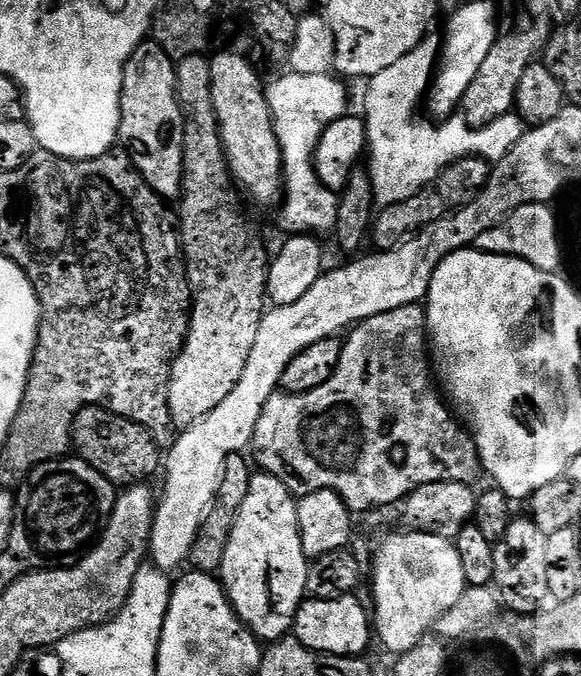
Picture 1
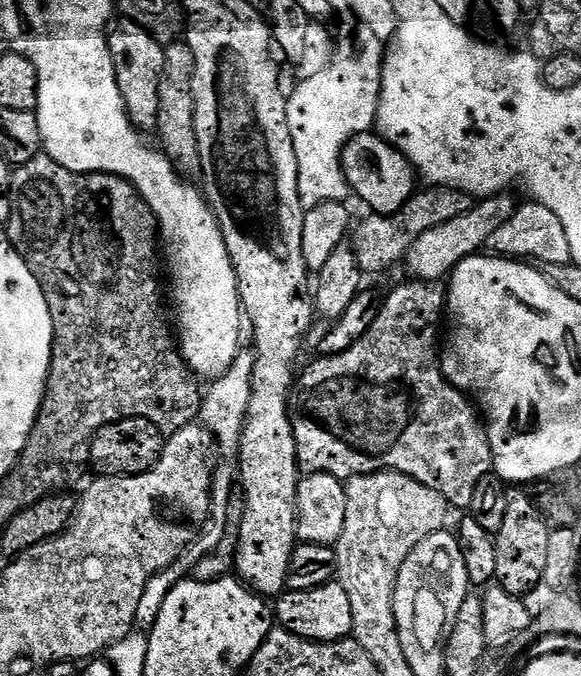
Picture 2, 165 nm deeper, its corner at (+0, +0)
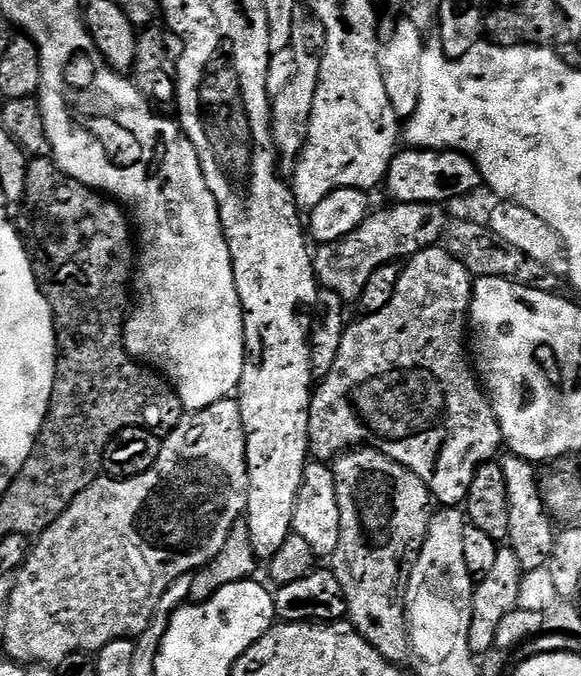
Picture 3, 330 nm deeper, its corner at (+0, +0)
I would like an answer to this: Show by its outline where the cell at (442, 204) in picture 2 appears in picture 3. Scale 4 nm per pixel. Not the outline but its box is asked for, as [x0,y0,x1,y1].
[315,203,450,302]

